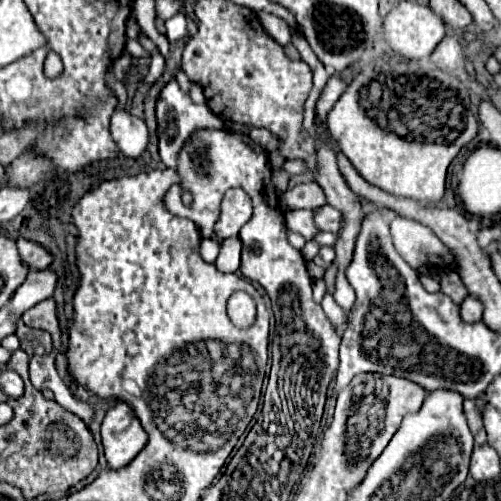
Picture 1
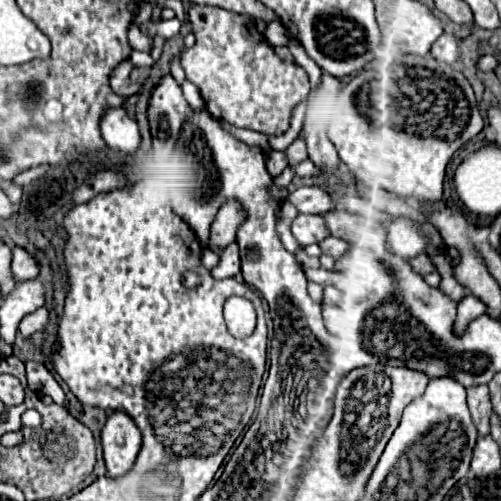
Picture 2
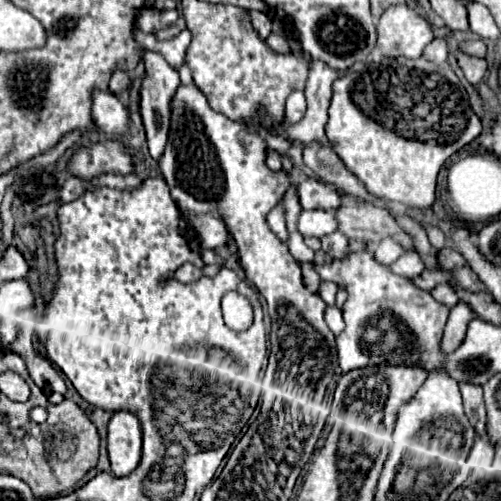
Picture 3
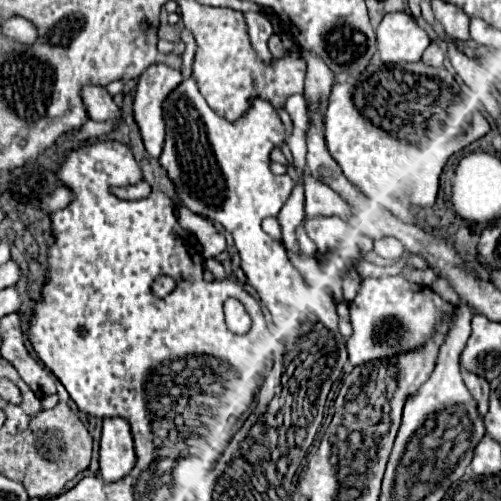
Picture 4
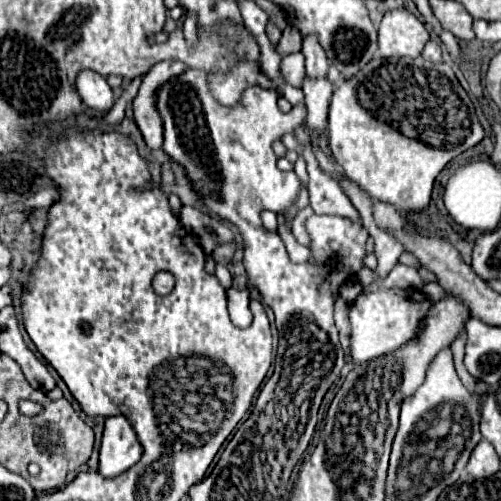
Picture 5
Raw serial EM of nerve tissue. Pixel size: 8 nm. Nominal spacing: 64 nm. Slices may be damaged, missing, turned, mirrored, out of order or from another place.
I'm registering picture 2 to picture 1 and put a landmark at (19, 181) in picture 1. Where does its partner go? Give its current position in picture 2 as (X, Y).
(18, 186)

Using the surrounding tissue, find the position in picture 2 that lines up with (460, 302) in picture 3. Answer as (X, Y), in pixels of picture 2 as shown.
(464, 298)

